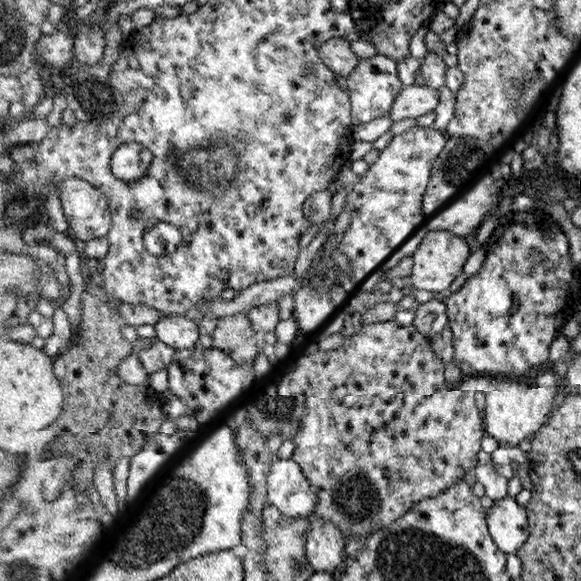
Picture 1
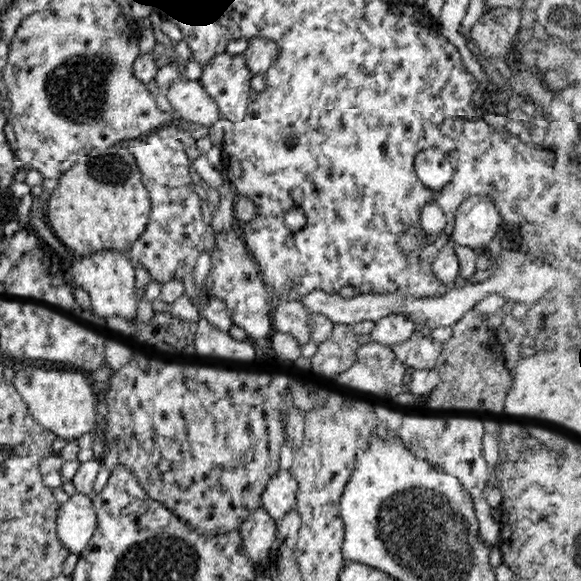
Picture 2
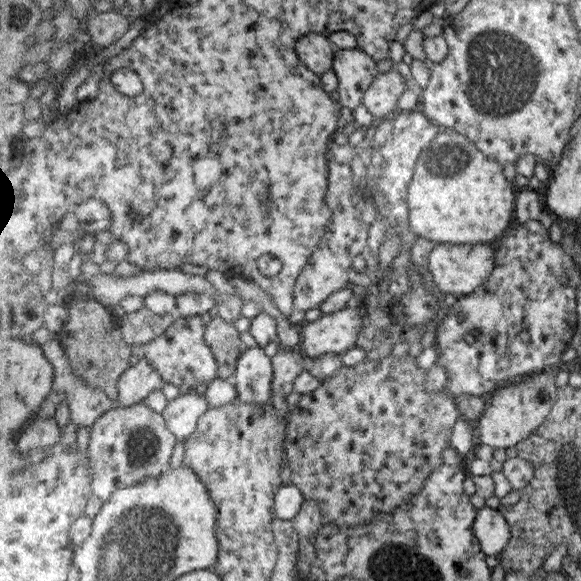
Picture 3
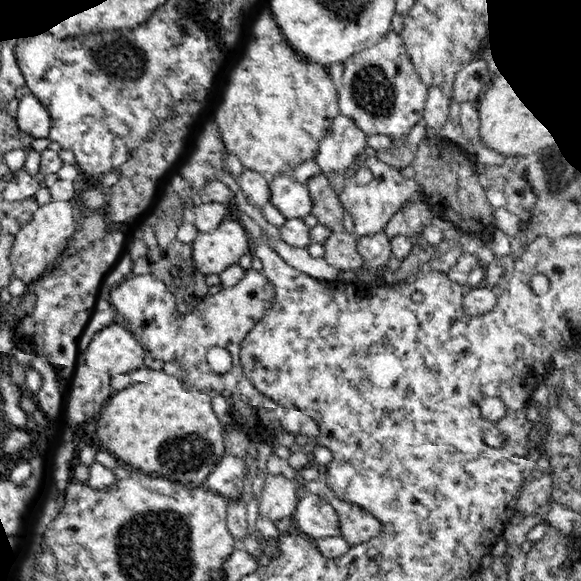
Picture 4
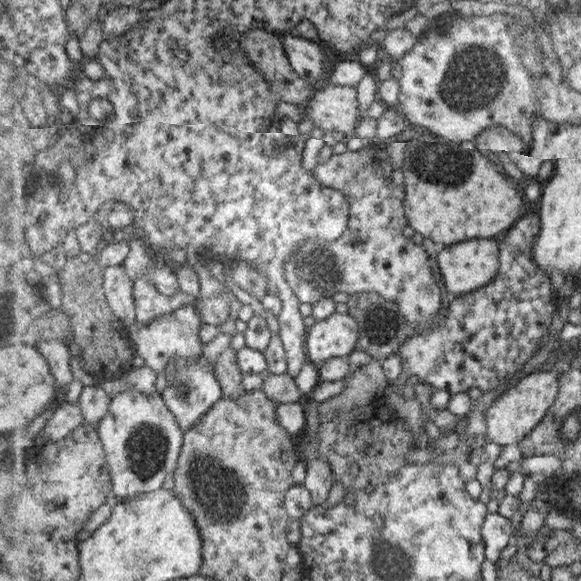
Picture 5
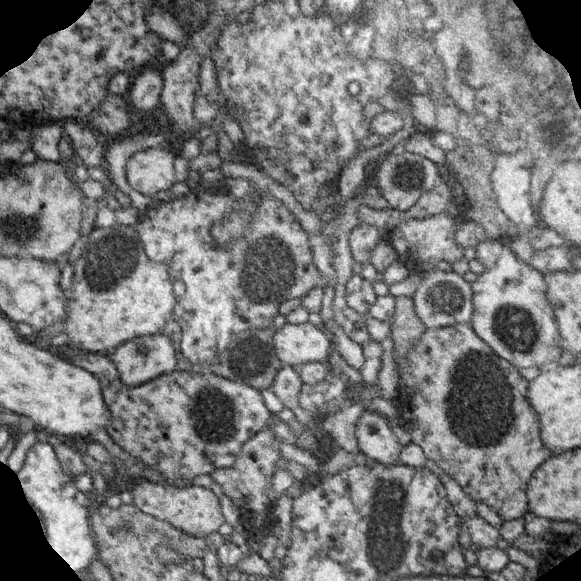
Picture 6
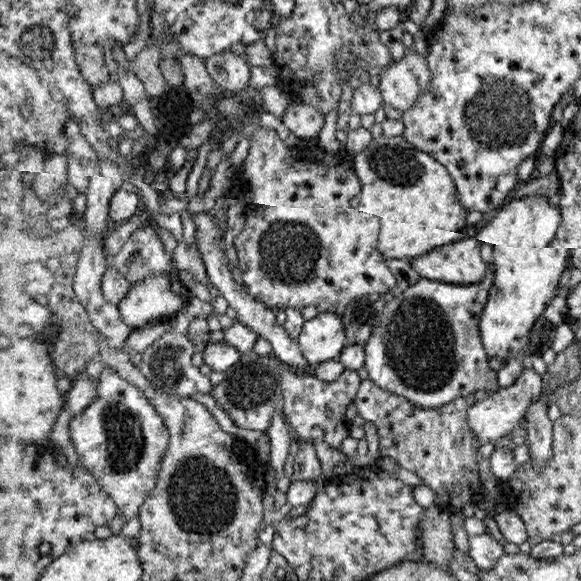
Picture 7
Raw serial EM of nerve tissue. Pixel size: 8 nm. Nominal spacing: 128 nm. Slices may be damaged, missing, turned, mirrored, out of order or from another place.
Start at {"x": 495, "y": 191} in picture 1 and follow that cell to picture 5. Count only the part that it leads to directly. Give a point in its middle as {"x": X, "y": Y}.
{"x": 453, "y": 194}

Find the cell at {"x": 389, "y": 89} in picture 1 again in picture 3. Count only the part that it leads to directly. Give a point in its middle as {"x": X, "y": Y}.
{"x": 356, "y": 70}

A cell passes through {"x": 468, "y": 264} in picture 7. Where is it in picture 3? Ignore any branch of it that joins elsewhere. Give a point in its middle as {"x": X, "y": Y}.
{"x": 457, "y": 269}

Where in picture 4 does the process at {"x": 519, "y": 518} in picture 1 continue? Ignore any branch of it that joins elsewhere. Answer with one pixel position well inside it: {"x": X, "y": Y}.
{"x": 32, "y": 120}

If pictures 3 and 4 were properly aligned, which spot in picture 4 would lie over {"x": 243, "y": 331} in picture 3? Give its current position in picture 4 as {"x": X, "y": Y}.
{"x": 306, "y": 233}

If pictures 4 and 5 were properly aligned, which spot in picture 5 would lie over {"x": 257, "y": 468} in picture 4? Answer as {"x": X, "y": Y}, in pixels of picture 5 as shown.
{"x": 363, "y": 130}

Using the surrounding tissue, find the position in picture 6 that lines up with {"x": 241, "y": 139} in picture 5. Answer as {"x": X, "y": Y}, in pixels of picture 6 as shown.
{"x": 254, "y": 129}

